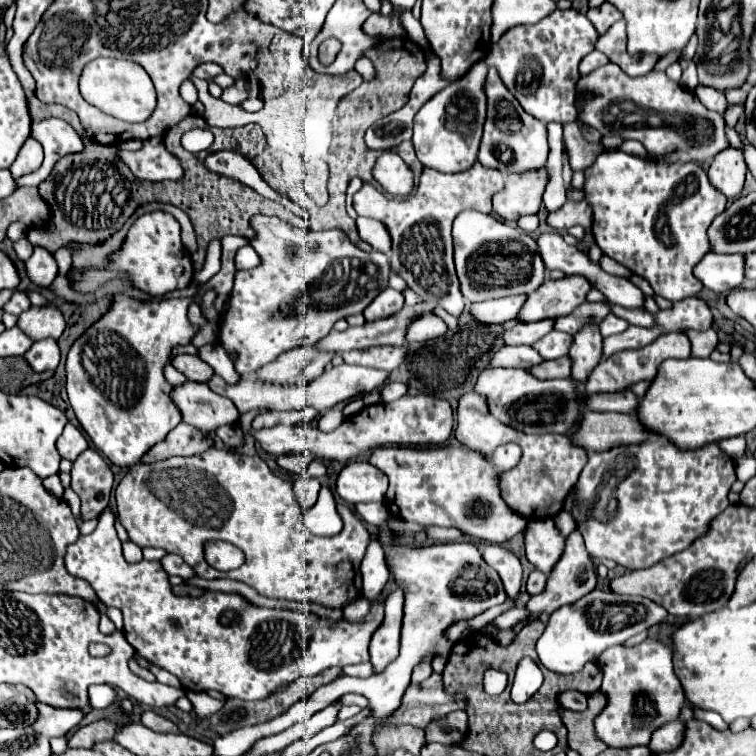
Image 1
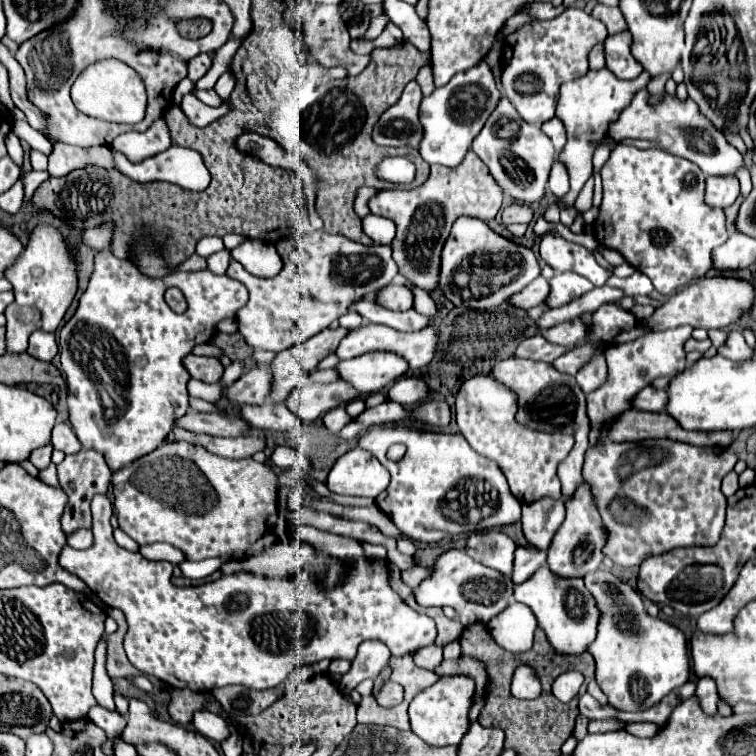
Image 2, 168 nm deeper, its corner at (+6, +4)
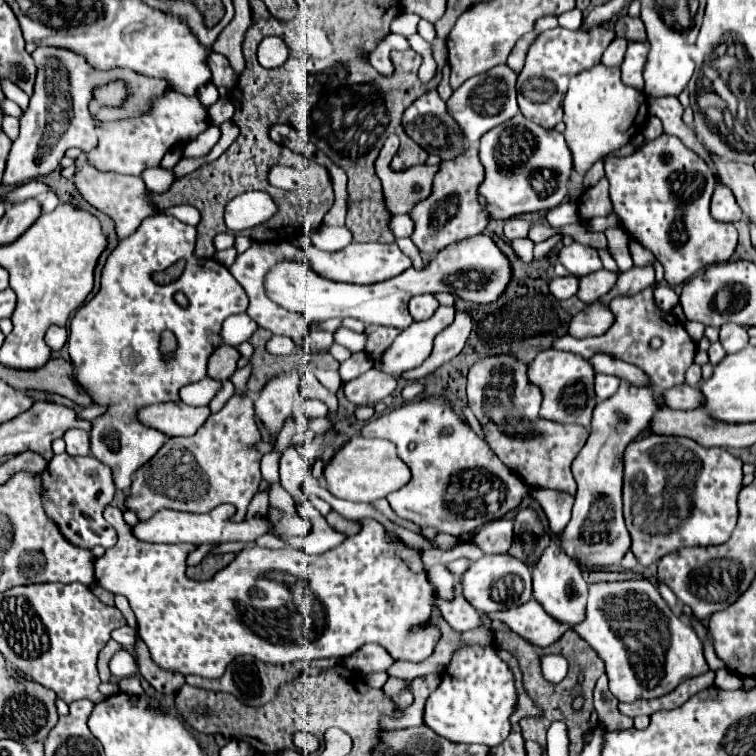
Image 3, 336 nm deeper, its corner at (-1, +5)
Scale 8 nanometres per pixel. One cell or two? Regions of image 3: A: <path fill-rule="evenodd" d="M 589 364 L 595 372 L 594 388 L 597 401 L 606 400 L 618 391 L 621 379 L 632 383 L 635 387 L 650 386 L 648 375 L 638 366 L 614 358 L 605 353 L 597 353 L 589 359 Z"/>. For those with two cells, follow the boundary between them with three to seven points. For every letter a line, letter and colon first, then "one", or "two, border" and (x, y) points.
A: two, border (595, 373), (612, 374), (620, 379)

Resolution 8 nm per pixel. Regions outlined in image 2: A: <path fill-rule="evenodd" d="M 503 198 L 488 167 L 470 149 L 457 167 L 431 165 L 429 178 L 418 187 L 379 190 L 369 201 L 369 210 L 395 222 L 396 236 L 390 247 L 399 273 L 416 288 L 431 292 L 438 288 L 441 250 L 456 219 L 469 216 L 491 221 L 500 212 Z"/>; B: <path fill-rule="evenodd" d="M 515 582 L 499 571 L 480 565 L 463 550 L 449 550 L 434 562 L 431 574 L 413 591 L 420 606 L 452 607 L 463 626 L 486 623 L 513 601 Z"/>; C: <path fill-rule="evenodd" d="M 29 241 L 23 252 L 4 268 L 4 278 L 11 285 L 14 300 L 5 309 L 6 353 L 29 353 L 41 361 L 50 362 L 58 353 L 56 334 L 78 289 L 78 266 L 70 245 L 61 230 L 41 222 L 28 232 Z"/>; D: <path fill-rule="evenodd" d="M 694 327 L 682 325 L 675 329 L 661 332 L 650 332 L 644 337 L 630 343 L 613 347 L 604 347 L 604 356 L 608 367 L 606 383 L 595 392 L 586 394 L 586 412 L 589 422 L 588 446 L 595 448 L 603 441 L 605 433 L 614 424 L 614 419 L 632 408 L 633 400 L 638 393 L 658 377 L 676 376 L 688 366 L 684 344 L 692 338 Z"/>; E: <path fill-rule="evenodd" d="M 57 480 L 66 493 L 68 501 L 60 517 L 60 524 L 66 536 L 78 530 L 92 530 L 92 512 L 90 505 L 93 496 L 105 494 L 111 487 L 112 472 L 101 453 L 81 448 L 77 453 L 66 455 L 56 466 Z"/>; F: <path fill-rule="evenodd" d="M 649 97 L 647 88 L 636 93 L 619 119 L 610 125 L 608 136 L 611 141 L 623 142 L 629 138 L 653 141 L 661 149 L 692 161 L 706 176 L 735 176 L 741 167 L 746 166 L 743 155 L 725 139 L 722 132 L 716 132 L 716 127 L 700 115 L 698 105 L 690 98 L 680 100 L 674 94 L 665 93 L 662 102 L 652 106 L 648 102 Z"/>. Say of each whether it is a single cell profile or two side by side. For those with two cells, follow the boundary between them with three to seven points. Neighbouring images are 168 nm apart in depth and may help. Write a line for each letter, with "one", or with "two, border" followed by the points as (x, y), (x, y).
A: one
B: one
C: two, border (53, 332), (35, 330), (28, 338), (27, 351)
D: one
E: one
F: one

